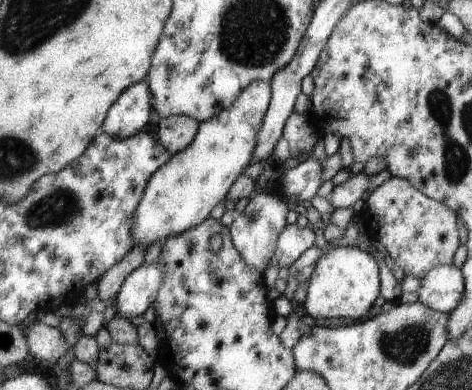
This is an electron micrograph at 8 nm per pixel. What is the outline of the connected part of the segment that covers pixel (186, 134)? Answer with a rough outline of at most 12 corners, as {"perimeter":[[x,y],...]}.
{"perimeter":[[161,118],[158,141],[175,155],[192,143],[200,122]]}

